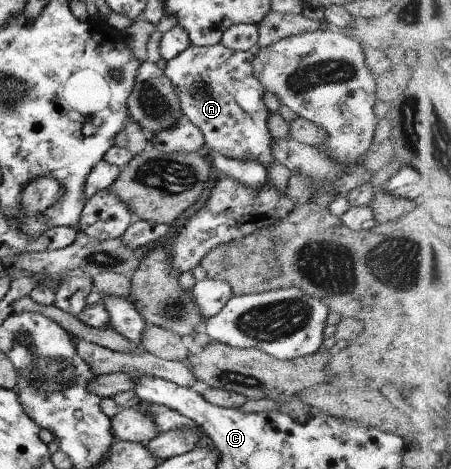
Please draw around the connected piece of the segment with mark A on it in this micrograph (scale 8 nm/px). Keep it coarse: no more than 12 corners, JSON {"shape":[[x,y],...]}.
{"shape":[[187,47],[163,71],[204,151],[275,163],[253,50]]}

